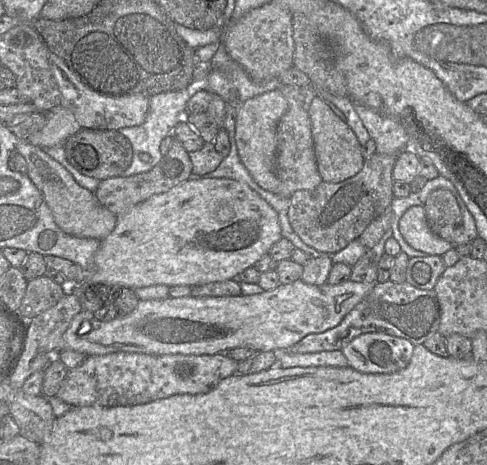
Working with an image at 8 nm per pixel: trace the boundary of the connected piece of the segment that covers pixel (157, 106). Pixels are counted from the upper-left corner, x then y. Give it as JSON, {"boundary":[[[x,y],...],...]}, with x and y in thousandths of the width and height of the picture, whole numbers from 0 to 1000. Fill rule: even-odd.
{"boundary":[[[398,181],[382,191],[368,196],[337,198],[308,209],[306,232],[298,260],[283,271],[248,275],[242,282],[259,292],[273,318],[273,340],[269,353],[253,368],[248,378],[263,381],[269,376],[302,370],[314,361],[333,340],[329,310],[333,301],[353,288],[363,265],[376,256],[384,243],[384,222],[396,196],[405,189],[423,189],[417,181]]]}

